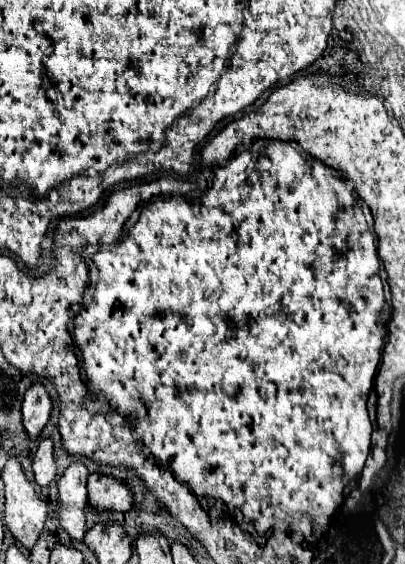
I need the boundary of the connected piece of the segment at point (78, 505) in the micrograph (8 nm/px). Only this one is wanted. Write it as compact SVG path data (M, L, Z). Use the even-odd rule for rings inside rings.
M74 461L58 481L58 521L74 541L82 541L84 537L86 479L88 469L80 461Z

